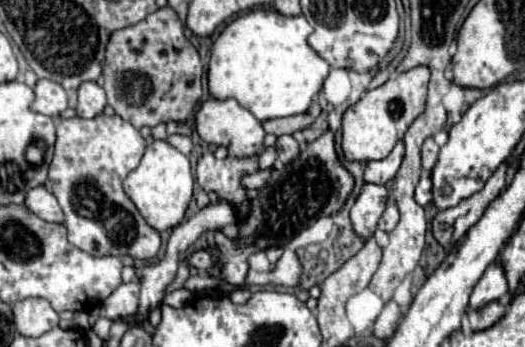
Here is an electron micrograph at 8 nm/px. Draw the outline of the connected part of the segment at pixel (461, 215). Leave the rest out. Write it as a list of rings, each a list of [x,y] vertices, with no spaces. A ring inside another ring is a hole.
[[[503,162],[503,166],[499,166],[499,170],[495,170],[495,174],[485,182],[483,190],[479,190],[471,198],[465,198],[457,206],[439,212],[433,218],[433,236],[447,252],[459,242],[459,238],[463,238],[467,234],[467,230],[471,226],[475,226],[481,220],[487,206],[503,192],[507,168],[509,168],[509,164]],[[441,222],[451,224],[451,228],[447,232],[439,232]]]

